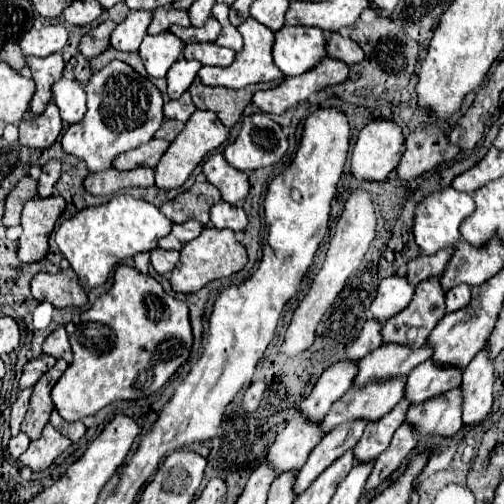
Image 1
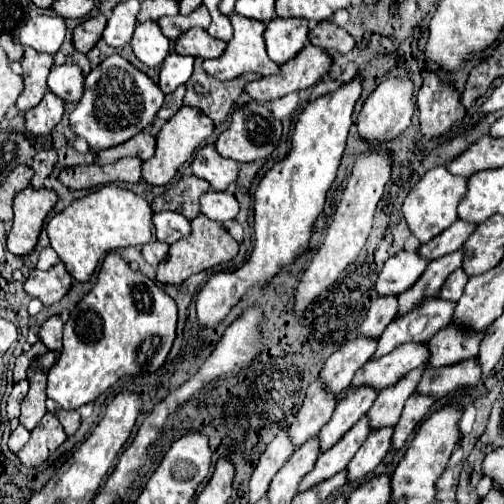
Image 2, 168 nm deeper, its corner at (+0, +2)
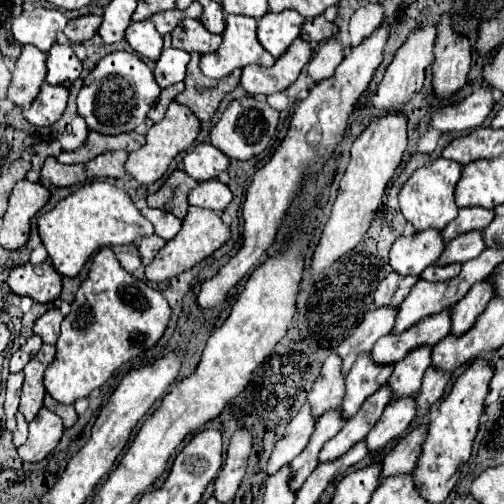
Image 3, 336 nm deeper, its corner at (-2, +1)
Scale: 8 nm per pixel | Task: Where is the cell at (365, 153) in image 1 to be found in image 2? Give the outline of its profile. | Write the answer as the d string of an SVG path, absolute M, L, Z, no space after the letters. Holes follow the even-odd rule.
M387 77L365 101L359 119L357 119L357 129L363 139L371 143L371 147L377 147L379 143L391 141L395 135L405 131L411 123L411 115L415 109L413 101L413 83L409 79L397 79L397 77Z

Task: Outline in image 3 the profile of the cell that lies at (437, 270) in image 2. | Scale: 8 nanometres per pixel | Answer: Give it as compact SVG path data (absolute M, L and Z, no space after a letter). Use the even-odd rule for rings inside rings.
M467 232L461 238L455 238L445 246L445 250L439 256L439 260L435 262L435 266L447 266L447 264L455 264L455 262L463 264L471 258L477 258L483 250L485 250L485 244L483 244L481 232Z

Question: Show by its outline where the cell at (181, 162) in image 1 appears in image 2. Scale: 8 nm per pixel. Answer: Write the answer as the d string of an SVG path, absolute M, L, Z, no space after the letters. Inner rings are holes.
M183 105L157 133L155 141L157 141L157 147L155 147L155 155L149 159L149 161L143 161L141 165L141 177L149 183L149 185L165 185L169 183L177 169L191 159L195 147L205 141L209 135L213 133L213 121L209 117L205 117L199 109L193 109L193 107L187 107Z

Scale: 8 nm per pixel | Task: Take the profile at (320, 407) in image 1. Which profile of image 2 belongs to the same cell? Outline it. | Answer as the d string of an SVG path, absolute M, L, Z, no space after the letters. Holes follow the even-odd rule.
M357 337L353 341L347 341L339 351L335 351L323 365L321 379L327 385L327 389L341 393L341 389L349 387L349 381L353 381L353 375L361 365L365 365L373 353L375 353L377 341L369 341L367 337Z

